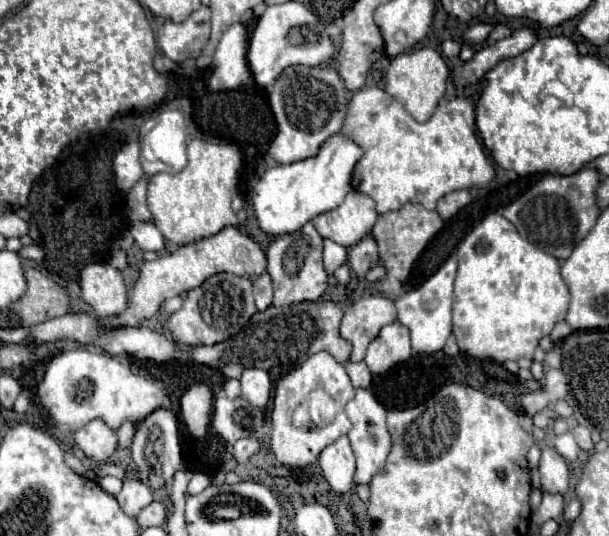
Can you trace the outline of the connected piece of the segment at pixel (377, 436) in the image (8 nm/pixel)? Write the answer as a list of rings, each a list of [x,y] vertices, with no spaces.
[[[356,389],[356,397],[346,405],[346,413],[352,421],[352,429],[348,439],[352,443],[352,451],[356,455],[356,475],[354,485],[366,485],[370,479],[382,471],[386,471],[386,459],[390,455],[392,439],[386,427],[386,409],[376,401],[376,397],[366,389]]]

